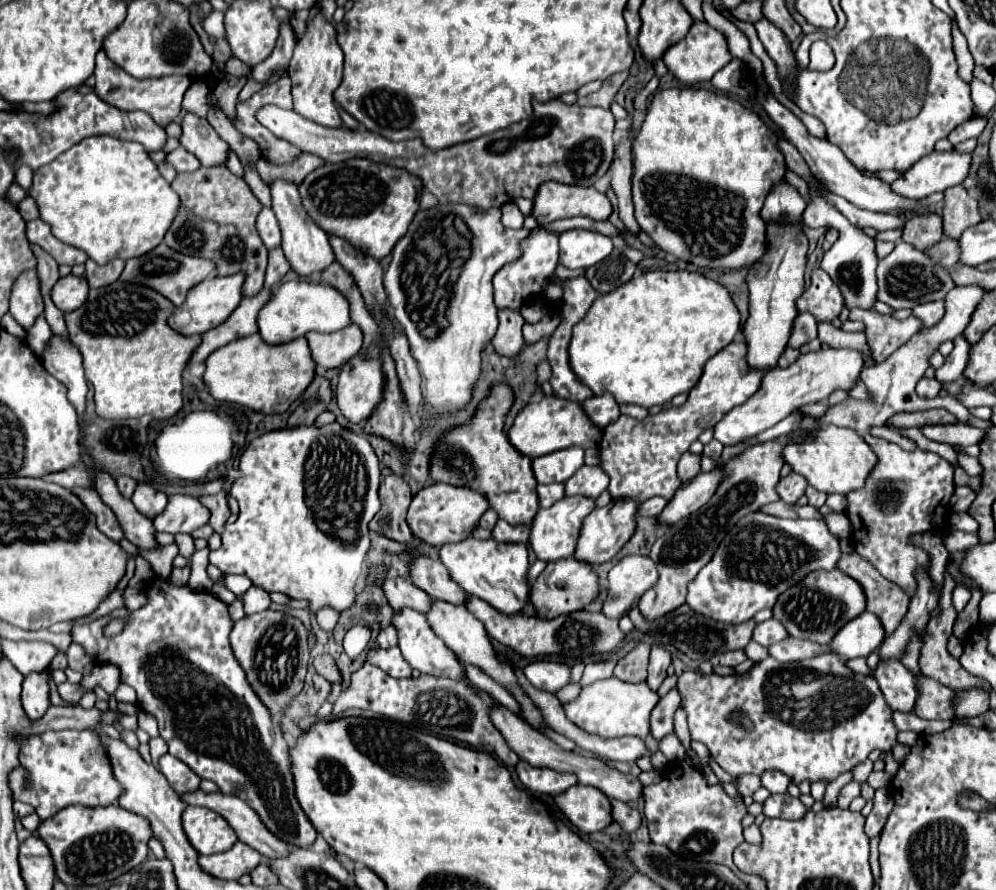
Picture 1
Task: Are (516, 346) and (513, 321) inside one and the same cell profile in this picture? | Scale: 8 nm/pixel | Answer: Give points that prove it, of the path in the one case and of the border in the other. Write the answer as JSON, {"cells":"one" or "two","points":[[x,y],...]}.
{"cells":"one","points":[[516,334]]}

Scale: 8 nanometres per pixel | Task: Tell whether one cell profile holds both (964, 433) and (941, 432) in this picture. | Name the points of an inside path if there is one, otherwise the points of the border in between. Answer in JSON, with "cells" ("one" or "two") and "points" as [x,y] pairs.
{"cells":"one","points":[[953,434]]}

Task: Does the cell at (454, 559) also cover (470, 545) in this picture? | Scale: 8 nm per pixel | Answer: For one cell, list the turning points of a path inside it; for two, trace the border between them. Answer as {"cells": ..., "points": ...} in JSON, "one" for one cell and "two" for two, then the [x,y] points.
{"cells":"one","points":[[455,552]]}

